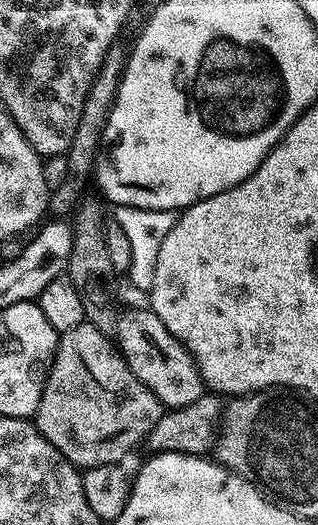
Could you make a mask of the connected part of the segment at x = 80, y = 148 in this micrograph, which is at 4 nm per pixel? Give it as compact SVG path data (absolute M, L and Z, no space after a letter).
M115 41L111 44L111 48L107 48L107 56L103 56L103 64L87 92L87 100L83 100L83 116L79 116L79 128L75 128L75 140L70 144L65 154L67 180L63 180L63 184L59 184L59 188L52 190L49 195L49 210L52 213L57 213L54 215L72 215L82 201L80 198L81 193L85 190L85 185L90 185L93 168L97 164L97 152L101 144L101 137L107 128L107 120L111 116L111 108L117 99L121 77L125 75L125 66L129 62L129 50L121 45L120 41Z

